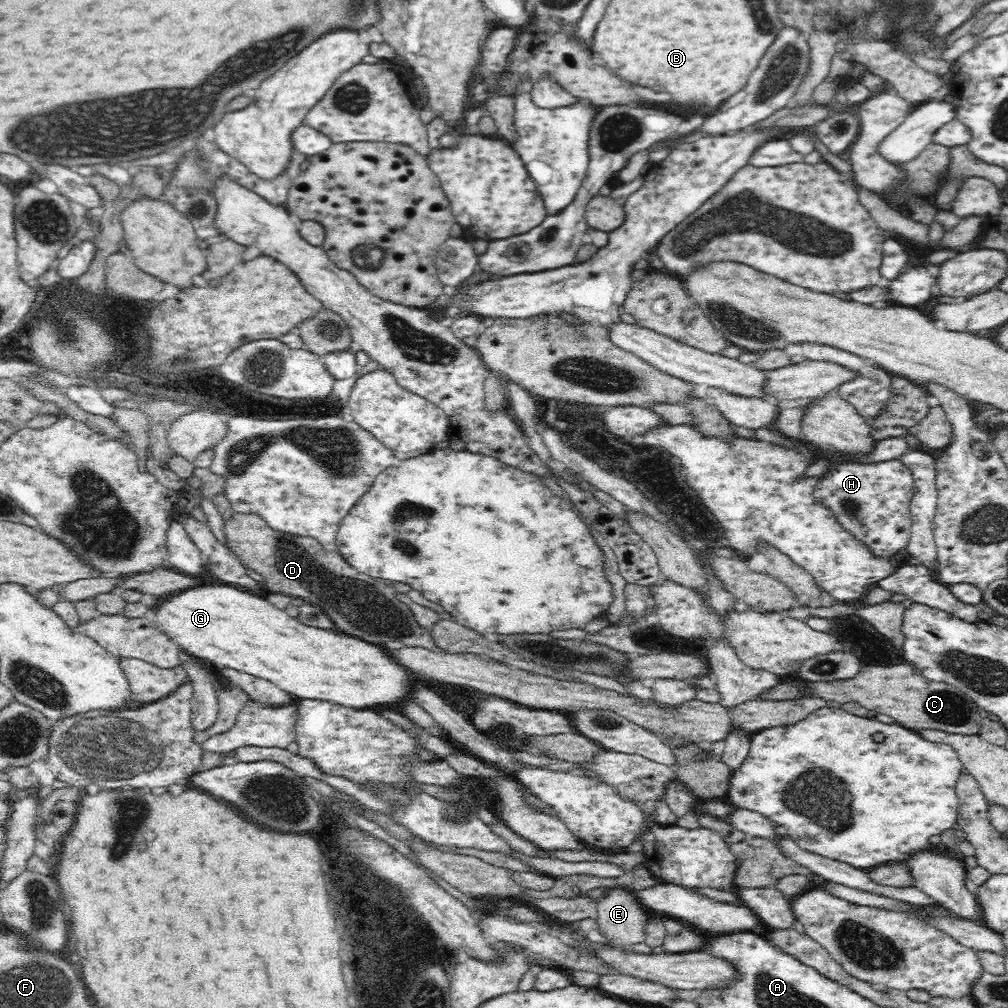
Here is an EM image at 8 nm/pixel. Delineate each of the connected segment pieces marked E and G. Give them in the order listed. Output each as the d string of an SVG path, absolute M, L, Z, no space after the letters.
M616 887L610 889L608 894L604 894L604 897L598 901L595 919L602 938L606 940L605 945L618 946L616 948L626 952L636 944L645 942L644 928L648 918L650 918L650 915L643 906L637 903L632 891L626 887Z
M198 586L188 588L180 594L162 598L149 616L152 625L161 634L176 642L186 654L224 668L234 668L256 678L264 678L276 684L280 690L295 698L307 700L328 700L350 708L370 708L380 704L400 702L406 696L410 676L394 664L378 646L362 642L346 634L332 634L328 630L316 630L290 618L286 612L270 606L266 600L232 586Z

